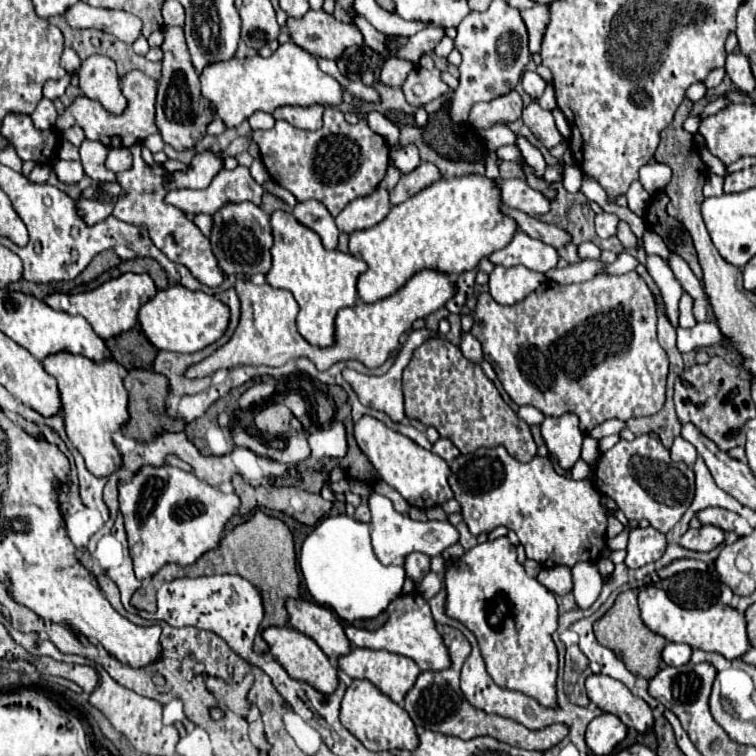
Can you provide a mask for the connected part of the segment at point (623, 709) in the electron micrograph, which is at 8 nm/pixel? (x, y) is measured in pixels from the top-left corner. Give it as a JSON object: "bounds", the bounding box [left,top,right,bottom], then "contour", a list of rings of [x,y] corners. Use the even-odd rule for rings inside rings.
{"bounds":[586,675,652,733],"contour":[[[590,675],[586,679],[586,691],[596,707],[616,715],[626,727],[632,727],[640,733],[652,729],[652,709],[644,699],[636,697],[624,683],[608,675]]]}

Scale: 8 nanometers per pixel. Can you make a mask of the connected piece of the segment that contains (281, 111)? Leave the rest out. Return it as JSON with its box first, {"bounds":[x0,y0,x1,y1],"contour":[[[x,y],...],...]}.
{"bounds":[272,105,324,129],"contour":[[[310,105],[310,107],[278,107],[272,115],[274,119],[284,119],[300,129],[320,129],[322,113],[324,113],[322,105]]]}

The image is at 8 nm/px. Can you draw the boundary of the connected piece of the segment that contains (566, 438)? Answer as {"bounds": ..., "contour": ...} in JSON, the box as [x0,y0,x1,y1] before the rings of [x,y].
{"bounds":[542,413,584,469],"contour":[[[564,413],[560,417],[546,417],[542,423],[542,437],[552,455],[558,457],[564,469],[572,469],[572,465],[580,459],[584,433],[580,431],[580,421],[574,413]]]}

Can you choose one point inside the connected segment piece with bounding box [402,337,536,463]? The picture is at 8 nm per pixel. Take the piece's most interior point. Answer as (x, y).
(442, 388)

